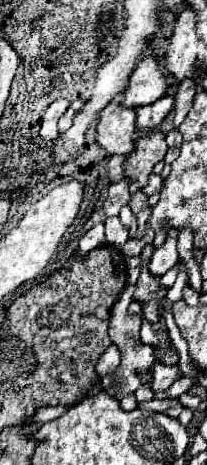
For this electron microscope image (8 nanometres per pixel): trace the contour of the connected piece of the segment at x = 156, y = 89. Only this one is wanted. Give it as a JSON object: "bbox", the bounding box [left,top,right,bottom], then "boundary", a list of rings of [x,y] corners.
{"bbox":[121,58,167,108],"boundary":[[[141,58],[129,78],[127,88],[121,94],[121,106],[135,108],[135,106],[147,106],[155,100],[159,100],[167,90],[163,68],[151,58]]]}

